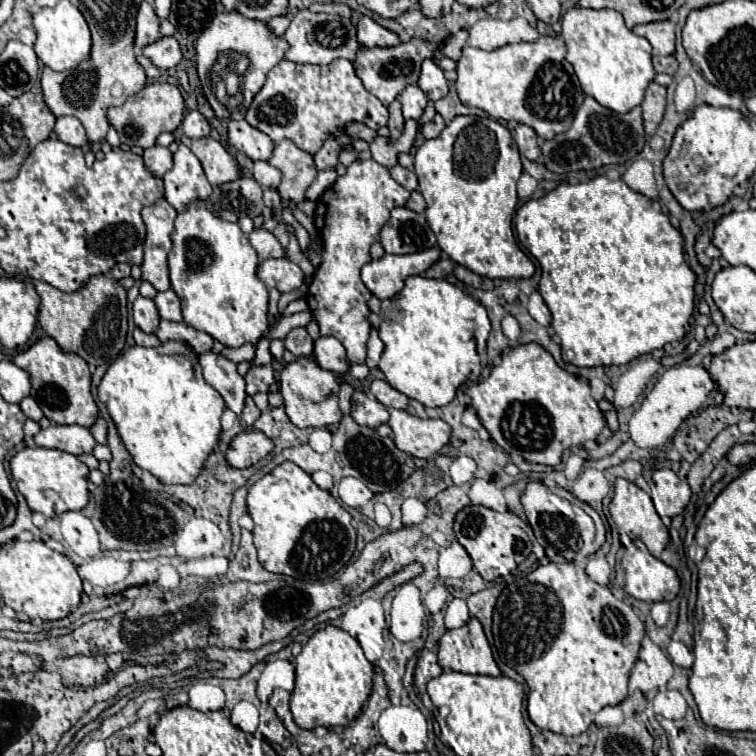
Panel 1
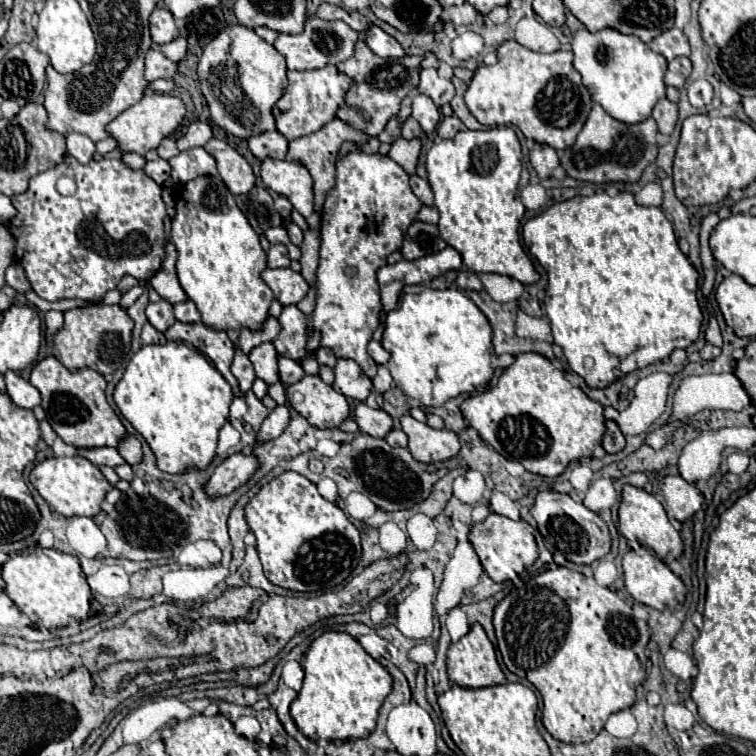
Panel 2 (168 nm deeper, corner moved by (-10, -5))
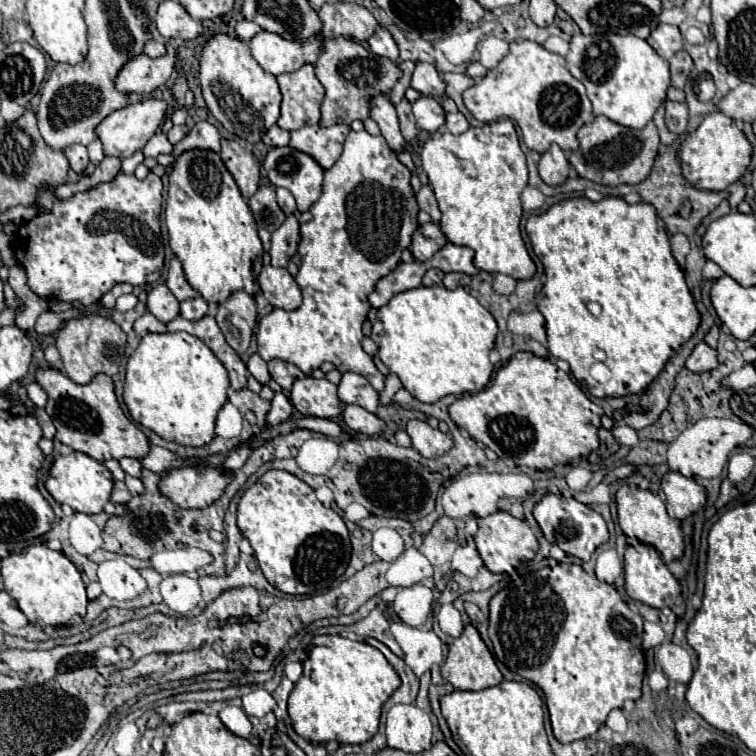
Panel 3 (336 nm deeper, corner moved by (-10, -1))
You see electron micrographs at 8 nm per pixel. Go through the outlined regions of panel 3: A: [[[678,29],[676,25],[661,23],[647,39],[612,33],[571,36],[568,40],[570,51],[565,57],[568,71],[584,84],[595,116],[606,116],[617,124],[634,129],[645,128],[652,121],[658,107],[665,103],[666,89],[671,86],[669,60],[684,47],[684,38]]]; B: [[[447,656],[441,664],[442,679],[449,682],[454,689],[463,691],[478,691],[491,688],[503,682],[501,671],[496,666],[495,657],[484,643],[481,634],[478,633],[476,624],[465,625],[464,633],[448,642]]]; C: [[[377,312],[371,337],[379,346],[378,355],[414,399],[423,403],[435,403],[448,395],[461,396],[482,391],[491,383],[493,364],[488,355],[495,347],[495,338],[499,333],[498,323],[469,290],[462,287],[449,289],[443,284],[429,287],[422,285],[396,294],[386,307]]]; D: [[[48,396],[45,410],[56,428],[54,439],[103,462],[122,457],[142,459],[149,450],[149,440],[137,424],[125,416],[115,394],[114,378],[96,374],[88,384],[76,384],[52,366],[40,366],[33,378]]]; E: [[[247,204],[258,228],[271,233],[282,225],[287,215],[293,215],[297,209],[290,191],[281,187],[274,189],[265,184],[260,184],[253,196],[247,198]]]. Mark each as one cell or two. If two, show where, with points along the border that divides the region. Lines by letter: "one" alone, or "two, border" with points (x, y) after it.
A: two, border (647, 39), (647, 43), (668, 61)
B: one
C: one
D: one
E: two, border (275, 189), (277, 205), (286, 215)

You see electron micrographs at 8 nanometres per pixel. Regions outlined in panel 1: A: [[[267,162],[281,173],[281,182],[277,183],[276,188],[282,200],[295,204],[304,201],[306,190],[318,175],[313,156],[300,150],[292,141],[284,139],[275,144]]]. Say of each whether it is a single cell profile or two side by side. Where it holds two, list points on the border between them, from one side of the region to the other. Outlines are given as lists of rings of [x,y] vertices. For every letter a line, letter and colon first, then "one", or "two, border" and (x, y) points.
A: one

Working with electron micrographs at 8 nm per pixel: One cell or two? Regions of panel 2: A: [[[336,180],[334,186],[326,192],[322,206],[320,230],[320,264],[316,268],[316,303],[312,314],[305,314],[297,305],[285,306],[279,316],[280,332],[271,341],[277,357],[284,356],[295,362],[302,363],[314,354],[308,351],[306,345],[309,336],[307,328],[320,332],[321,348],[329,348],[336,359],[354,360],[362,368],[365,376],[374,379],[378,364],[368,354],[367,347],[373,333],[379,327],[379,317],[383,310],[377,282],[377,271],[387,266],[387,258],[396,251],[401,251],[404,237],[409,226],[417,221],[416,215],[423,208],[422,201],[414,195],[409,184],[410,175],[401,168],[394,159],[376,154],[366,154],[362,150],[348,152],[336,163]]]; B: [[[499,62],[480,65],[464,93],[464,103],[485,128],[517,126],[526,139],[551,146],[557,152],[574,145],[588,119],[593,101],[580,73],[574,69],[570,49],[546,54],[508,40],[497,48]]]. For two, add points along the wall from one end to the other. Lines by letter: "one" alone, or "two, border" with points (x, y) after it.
A: one
B: one

